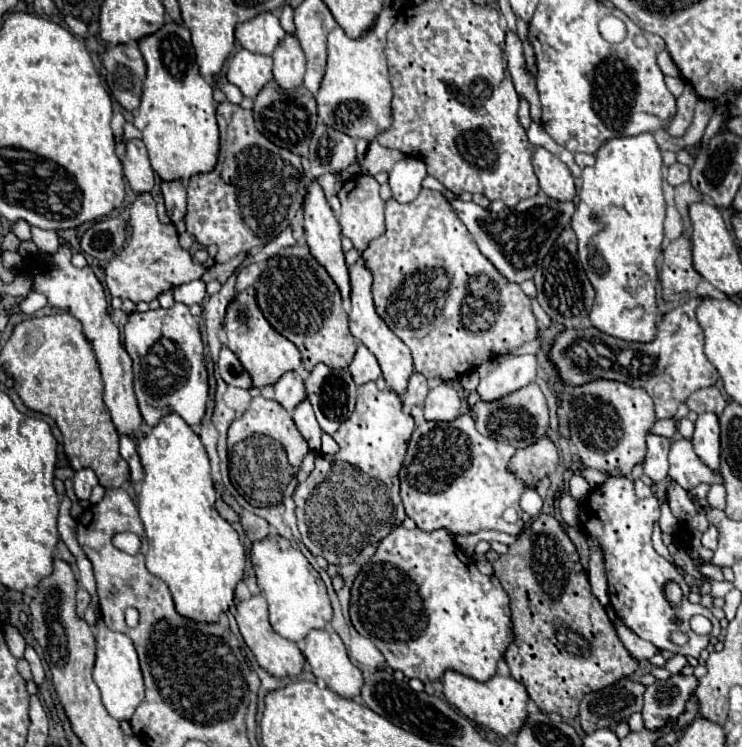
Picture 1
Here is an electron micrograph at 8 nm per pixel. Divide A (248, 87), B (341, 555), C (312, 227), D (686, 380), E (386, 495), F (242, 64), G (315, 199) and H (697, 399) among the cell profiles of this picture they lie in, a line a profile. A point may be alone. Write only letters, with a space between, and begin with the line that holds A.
A F
B E
C G
D
H

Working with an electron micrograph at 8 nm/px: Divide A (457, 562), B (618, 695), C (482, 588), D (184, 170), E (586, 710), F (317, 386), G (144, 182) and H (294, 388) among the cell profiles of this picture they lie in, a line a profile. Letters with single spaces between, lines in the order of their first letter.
A C
B E
D
F
G
H

